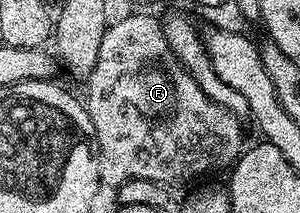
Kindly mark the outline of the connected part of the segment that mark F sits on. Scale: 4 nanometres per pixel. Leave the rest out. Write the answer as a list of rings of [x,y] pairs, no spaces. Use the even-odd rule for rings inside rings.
[[[123,16],[116,24],[108,23],[105,38],[101,38],[99,60],[85,84],[85,107],[95,131],[93,143],[99,158],[99,178],[111,190],[130,180],[148,180],[164,186],[183,184],[206,172],[234,165],[244,147],[240,117],[201,94],[201,88],[179,65],[173,50],[169,50],[160,21],[151,16]]]

